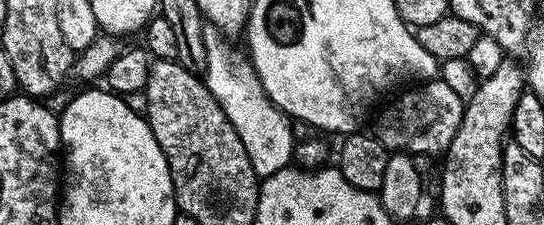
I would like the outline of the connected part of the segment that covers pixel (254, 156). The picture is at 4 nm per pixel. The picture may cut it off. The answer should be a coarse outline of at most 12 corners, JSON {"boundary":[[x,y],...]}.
{"boundary":[[204,25],[202,79],[260,179],[292,165],[292,119]]}

